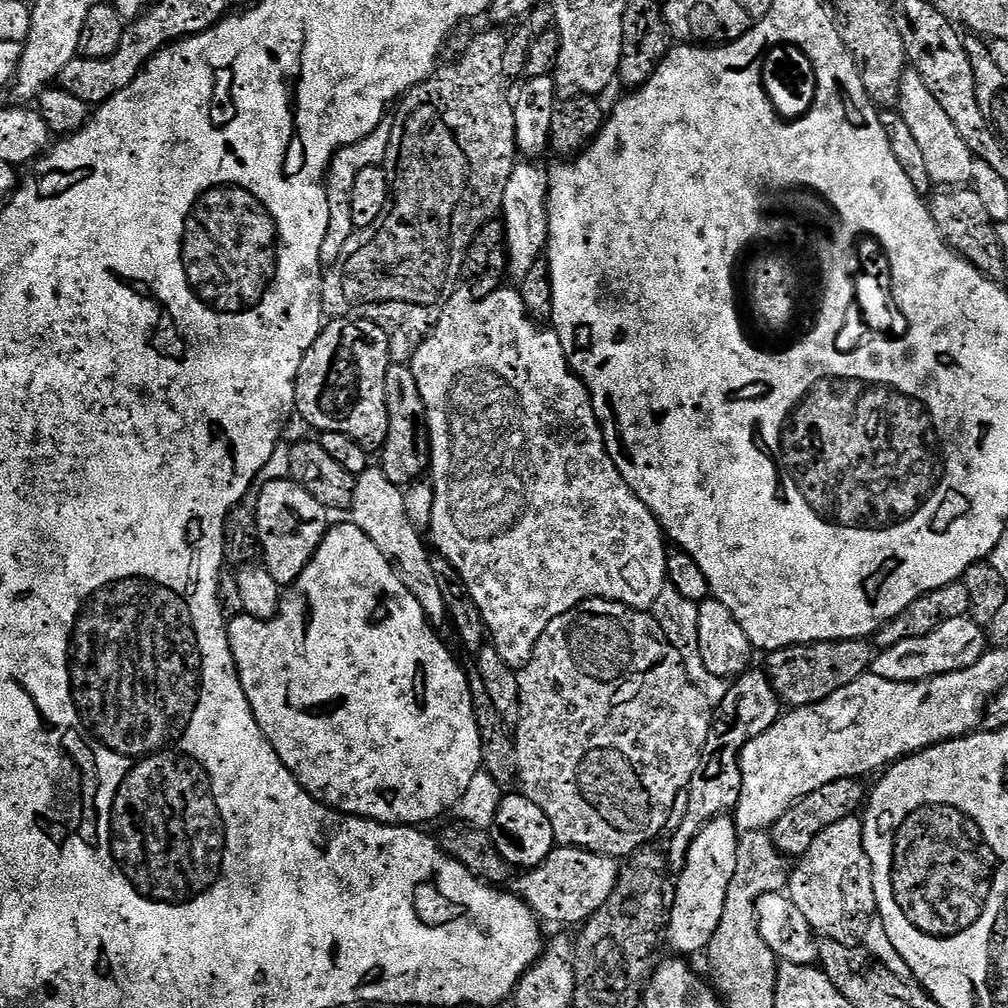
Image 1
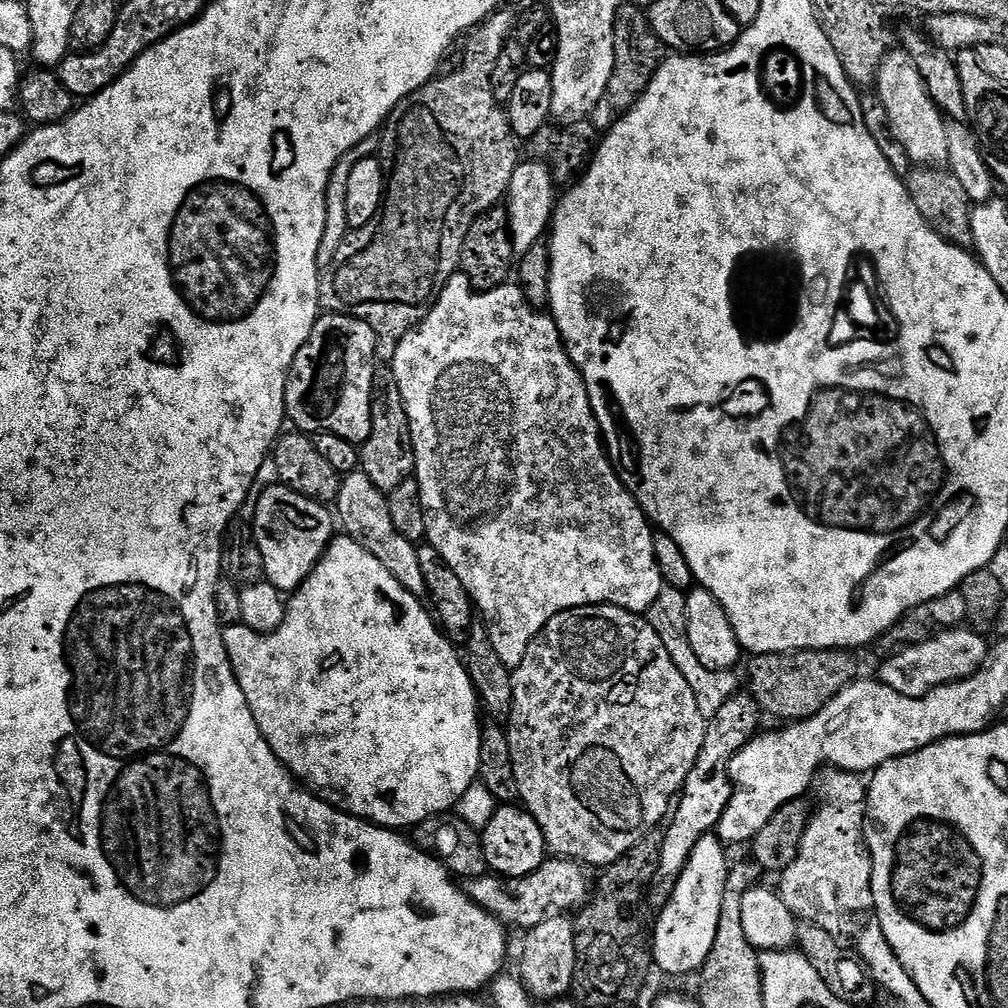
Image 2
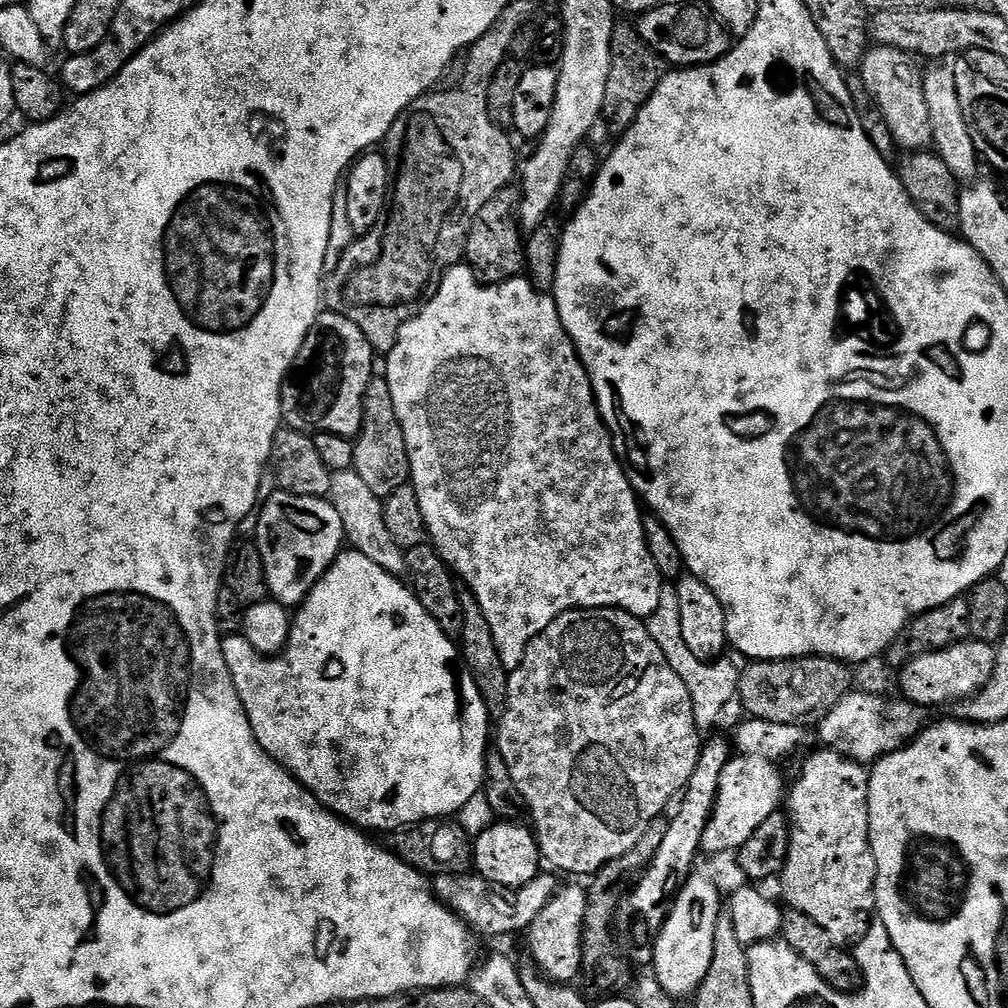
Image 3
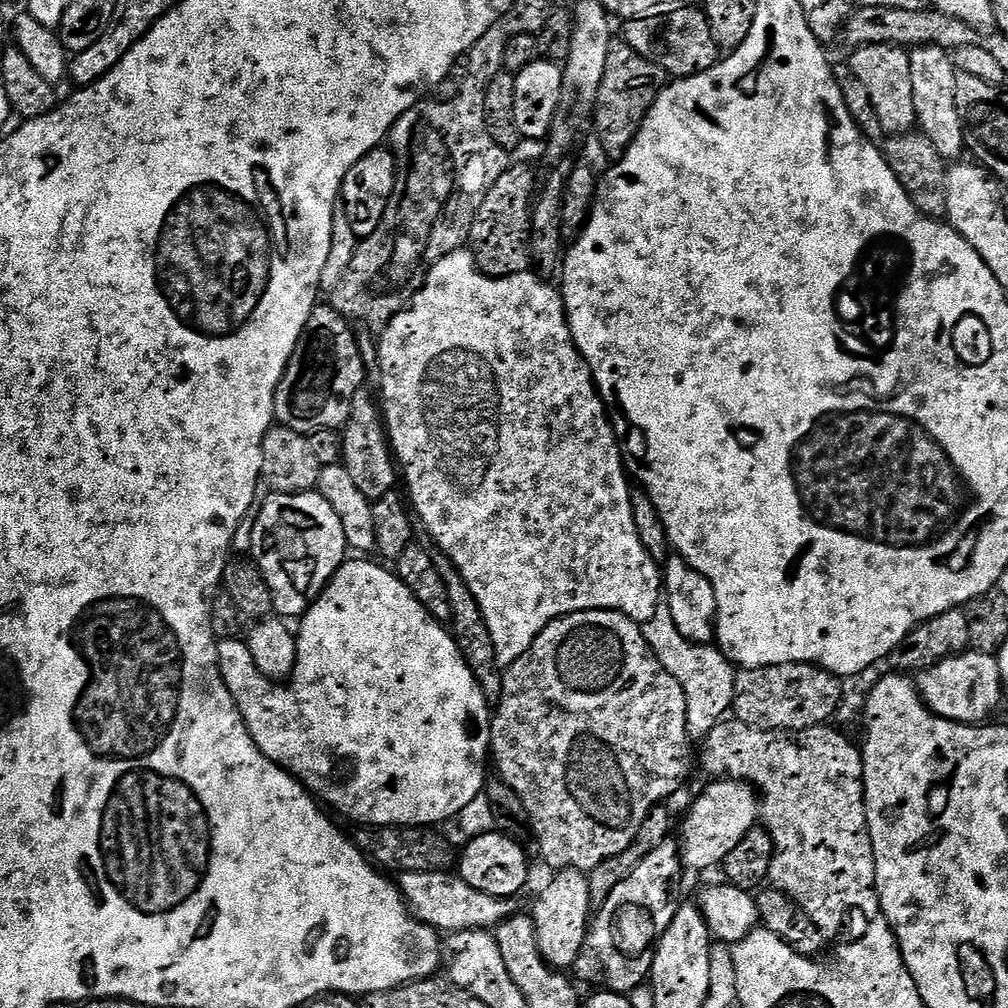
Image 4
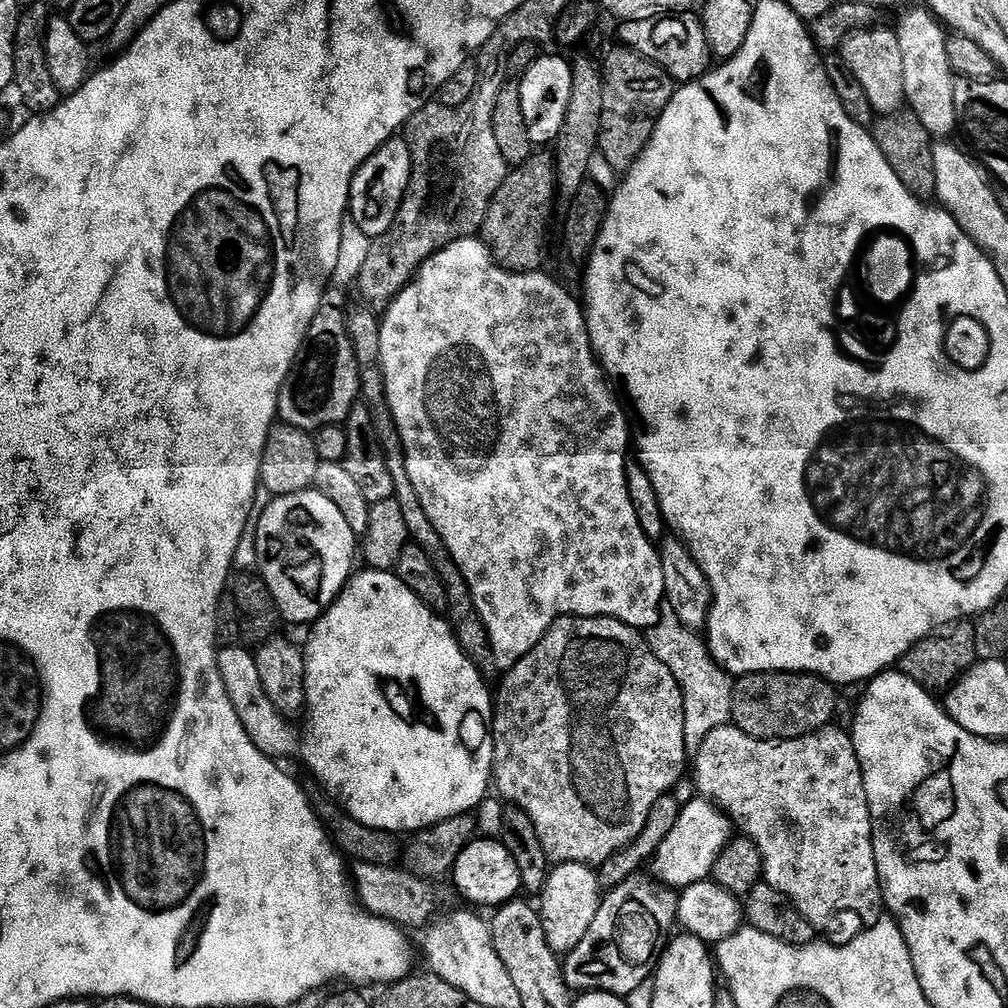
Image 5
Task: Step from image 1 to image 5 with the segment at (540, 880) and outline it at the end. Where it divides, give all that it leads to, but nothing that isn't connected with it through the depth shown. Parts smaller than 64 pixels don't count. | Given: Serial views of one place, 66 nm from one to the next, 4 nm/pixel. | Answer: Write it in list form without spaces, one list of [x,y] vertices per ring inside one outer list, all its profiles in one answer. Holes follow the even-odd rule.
[[[356,864],[354,887],[360,903],[368,912],[373,912],[376,916],[391,921],[392,924],[398,924],[405,930],[420,927],[423,929],[429,922],[437,919],[436,911],[440,908],[440,896],[436,893],[437,885],[411,870],[403,872],[400,866],[387,868],[386,866]]]

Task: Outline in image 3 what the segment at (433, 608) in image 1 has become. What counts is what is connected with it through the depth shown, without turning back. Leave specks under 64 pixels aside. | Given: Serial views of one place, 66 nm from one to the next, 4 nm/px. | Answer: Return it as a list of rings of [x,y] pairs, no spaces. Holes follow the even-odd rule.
[[[354,470],[335,473],[328,496],[334,510],[338,510],[338,518],[342,518],[345,541],[355,551],[366,554],[370,562],[382,566],[382,570],[386,570],[390,575],[403,577],[409,571],[408,557],[405,549],[400,548],[398,542],[391,536],[389,527],[386,526],[381,497],[376,496],[374,490],[370,490],[370,486],[366,486],[366,482],[362,482],[362,478],[358,478]]]

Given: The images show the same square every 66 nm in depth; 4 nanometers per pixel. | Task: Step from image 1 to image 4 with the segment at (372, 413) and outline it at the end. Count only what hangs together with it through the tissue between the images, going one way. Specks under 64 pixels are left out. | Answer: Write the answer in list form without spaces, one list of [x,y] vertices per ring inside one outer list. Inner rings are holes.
[[[317,303],[276,391],[276,420],[283,427],[311,434],[323,428],[340,430],[347,425],[354,394],[366,384],[364,356],[351,327],[347,316],[327,303]]]

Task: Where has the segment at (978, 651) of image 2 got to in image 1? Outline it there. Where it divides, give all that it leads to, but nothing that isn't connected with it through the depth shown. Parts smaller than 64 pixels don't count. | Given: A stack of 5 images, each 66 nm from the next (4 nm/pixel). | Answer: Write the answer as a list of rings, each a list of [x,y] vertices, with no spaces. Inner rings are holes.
[[[968,616],[950,618],[921,636],[910,636],[896,644],[881,647],[873,655],[871,675],[891,680],[925,680],[954,669],[965,668],[978,660],[986,650],[986,632]]]

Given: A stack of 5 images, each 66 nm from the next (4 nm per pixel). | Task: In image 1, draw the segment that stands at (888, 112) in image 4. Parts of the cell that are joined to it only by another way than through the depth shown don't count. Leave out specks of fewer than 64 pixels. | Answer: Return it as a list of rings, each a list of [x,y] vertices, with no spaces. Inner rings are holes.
[[[905,71],[900,79],[900,98],[898,111],[910,126],[922,155],[926,158],[926,167],[929,171],[929,178],[940,186],[964,186],[972,180],[972,167],[974,157],[968,149],[967,142],[958,134],[958,126],[950,122],[950,114],[942,110],[938,98],[926,86],[926,82],[915,72]]]

